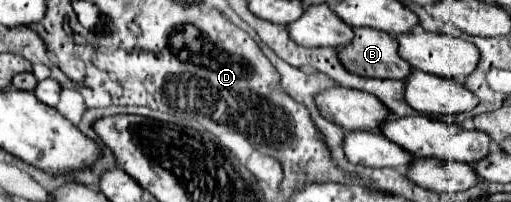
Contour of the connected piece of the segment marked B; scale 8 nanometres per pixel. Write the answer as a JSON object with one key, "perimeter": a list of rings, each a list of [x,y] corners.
{"perimeter":[[[355,28],[353,42],[339,50],[339,56],[349,72],[367,78],[405,80],[413,72],[413,66],[399,56],[397,38],[375,28]]]}

